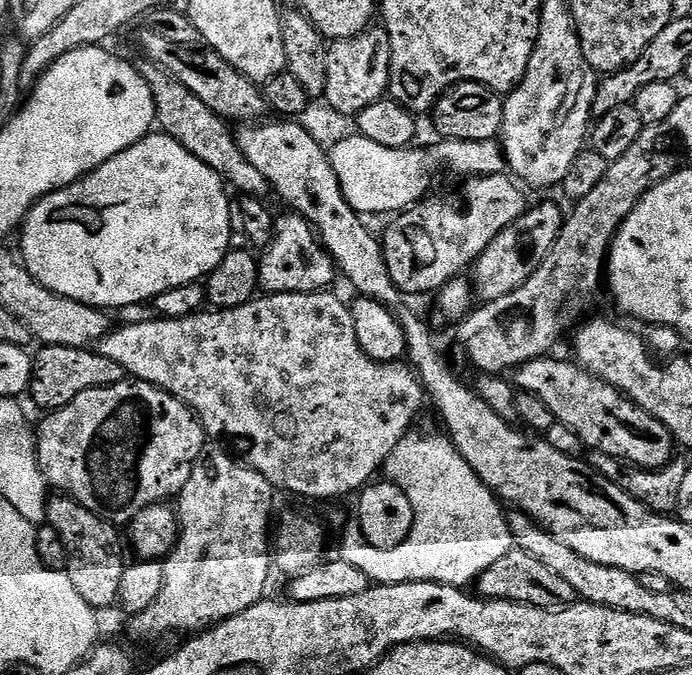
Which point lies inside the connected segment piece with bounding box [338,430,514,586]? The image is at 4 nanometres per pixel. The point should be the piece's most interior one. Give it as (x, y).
(459, 530)

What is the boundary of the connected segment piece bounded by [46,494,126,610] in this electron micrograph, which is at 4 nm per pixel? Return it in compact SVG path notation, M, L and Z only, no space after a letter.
M63 494L53 495L49 499L46 523L56 531L58 538L62 540L62 546L66 546L66 558L68 559L66 571L70 582L74 582L74 590L78 590L78 594L82 594L82 598L86 598L86 602L92 608L103 610L103 608L113 607L118 598L118 586L122 582L122 574L126 567L126 560L120 557L120 540L122 544L122 536L121 533L120 536L116 533L119 532L117 525L109 524L98 514L86 510L86 506L82 506L72 497Z

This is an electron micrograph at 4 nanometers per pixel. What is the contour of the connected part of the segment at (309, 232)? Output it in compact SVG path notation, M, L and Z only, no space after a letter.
M287 215L276 216L272 240L259 257L259 291L264 294L306 294L331 289L332 279L337 279L338 269L331 256L325 253L316 229L302 216Z

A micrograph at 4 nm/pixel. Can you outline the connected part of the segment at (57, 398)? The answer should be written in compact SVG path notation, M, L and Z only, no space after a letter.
M70 346L41 347L40 353L32 356L32 383L30 397L45 413L56 412L62 406L74 402L78 394L86 394L86 390L105 388L120 384L126 379L126 373L118 362L110 362L99 350L92 348L71 348Z

